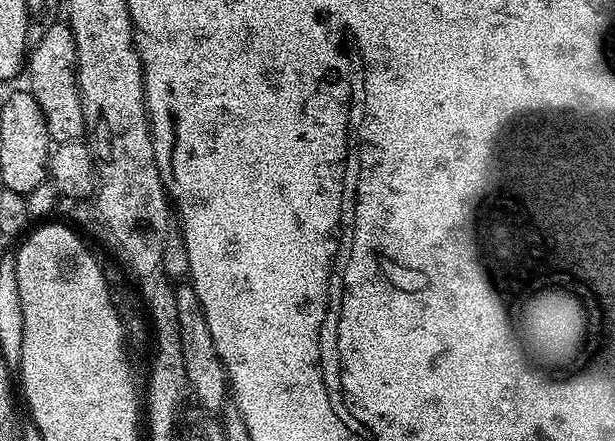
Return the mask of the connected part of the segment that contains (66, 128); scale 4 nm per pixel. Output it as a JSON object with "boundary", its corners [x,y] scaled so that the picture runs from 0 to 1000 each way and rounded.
{"boundary":[[[93,50],[75,68],[68,95],[50,102],[42,136],[44,206],[62,231],[68,268],[75,268],[75,295],[91,327],[120,322],[138,306],[137,261],[130,197],[124,184],[124,98],[109,52]]]}

